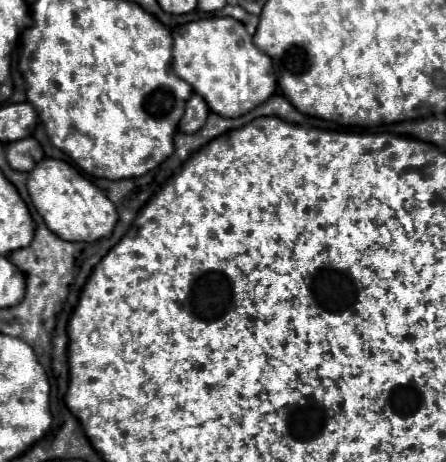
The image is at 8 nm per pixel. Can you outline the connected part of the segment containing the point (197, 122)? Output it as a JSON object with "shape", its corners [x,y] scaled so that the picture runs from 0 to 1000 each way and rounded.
{"shape":[[[437,201],[437,206],[419,219],[415,249],[410,249],[410,258],[401,262],[401,284],[406,284],[406,288],[437,288],[437,284],[446,284],[446,279],[460,271],[464,249],[469,249],[464,223],[455,219],[455,210],[446,210],[446,206]]]}

